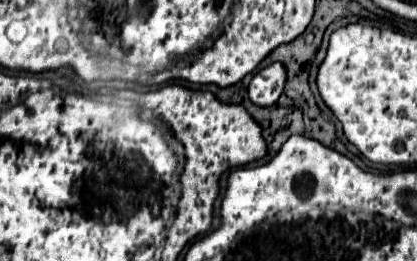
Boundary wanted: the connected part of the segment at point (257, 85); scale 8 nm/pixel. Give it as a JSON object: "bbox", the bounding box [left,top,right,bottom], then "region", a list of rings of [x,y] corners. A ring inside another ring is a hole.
{"bbox":[249,63,285,107],"region":[[[271,63],[269,67],[261,69],[249,85],[249,99],[259,105],[267,107],[275,104],[285,87],[285,67],[281,63]]]}

